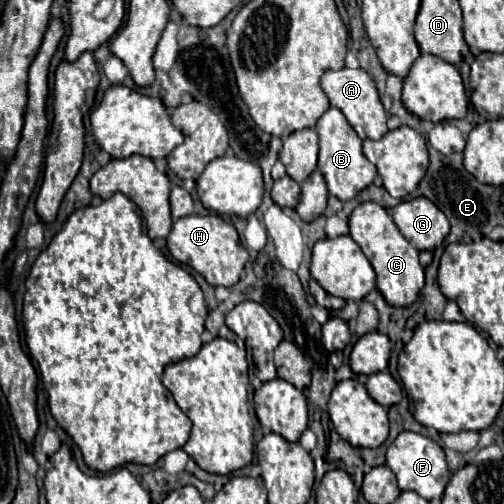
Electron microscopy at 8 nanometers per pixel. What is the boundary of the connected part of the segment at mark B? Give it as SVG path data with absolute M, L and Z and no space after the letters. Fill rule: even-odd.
M328 108L320 116L320 120L316 124L316 132L318 140L320 140L318 170L322 172L322 176L328 184L328 192L342 202L354 200L358 196L358 192L368 188L378 174L374 164L368 162L368 158L362 154L362 140L358 138L358 134L354 132L354 128L348 124L348 120L344 118L344 114L338 108Z

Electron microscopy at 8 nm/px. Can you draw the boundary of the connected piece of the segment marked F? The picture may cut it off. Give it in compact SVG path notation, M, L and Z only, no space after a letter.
M416 432L398 434L398 438L386 450L386 466L396 474L400 490L414 490L426 500L440 498L450 480L444 450L438 444L434 444L430 438L420 436Z

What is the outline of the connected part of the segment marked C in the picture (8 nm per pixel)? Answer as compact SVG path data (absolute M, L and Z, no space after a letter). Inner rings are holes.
M362 202L350 214L348 224L350 236L362 248L364 256L370 260L376 272L376 288L384 296L384 300L394 308L412 306L418 300L420 290L424 288L424 268L418 262L418 250L400 234L386 208L376 202Z

